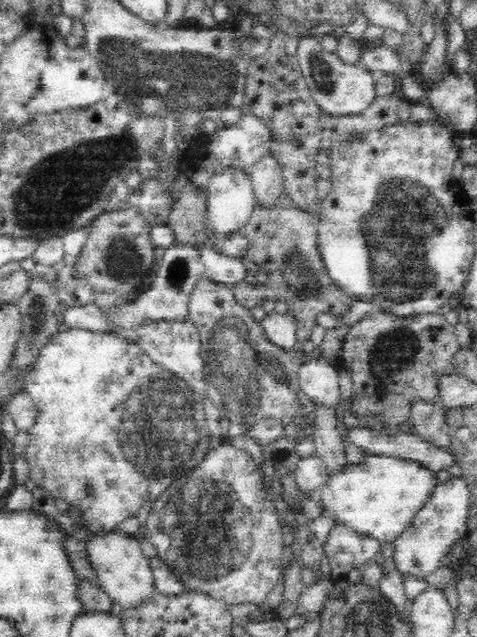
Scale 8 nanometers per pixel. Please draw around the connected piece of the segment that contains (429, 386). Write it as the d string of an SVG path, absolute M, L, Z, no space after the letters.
M376 307L367 312L358 323L351 326L342 341L336 367L345 370L353 381L356 400L351 410L363 417L384 413L383 418L390 426L409 419L409 404L414 395L421 395L429 401L438 403L437 376L452 372L450 363L454 357L451 354L451 344L453 344L453 352L461 346L455 335L455 325L452 326L441 312L400 317Z

